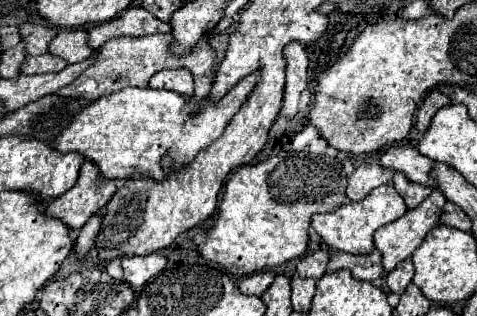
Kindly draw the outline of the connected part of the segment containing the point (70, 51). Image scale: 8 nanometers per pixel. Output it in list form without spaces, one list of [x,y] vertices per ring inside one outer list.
[[[84,28],[60,30],[58,36],[50,42],[50,52],[66,58],[70,64],[74,64],[76,60],[84,60],[92,52],[88,46],[88,30]]]

